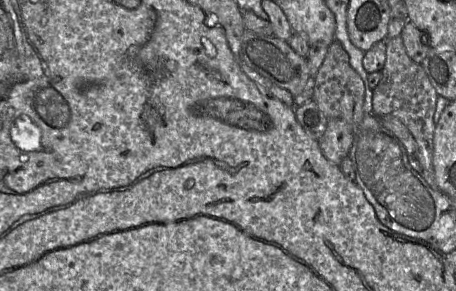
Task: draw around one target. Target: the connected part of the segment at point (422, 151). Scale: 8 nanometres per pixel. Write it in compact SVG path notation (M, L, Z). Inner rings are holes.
M401 36L392 39L386 39L386 61L382 68L382 77L378 85L373 89L372 107L373 114L376 116L389 115L398 118L413 135L419 151L419 162L422 169L422 176L426 182L433 188L438 189L433 170L433 137L436 123L434 114L436 110L438 93L431 84L424 68L421 64L414 62L406 53Z

